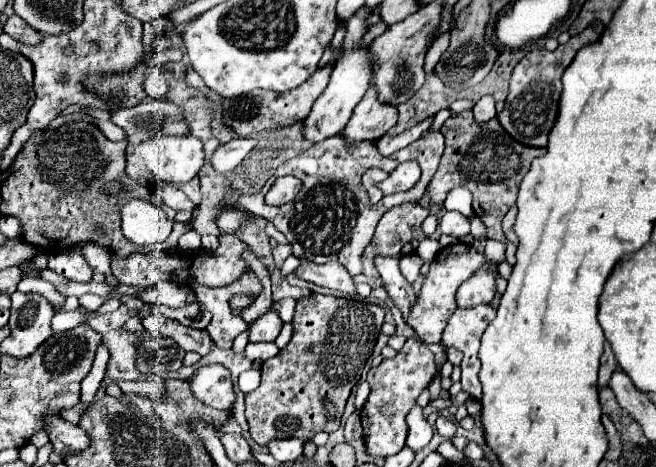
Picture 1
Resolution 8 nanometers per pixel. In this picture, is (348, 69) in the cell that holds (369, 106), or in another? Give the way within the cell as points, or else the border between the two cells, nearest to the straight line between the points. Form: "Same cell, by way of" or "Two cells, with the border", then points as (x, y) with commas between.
Two cells, with the border (342, 135), (346, 124), (348, 124), (352, 117), (354, 108), (360, 103), (360, 100), (362, 100), (371, 85)

